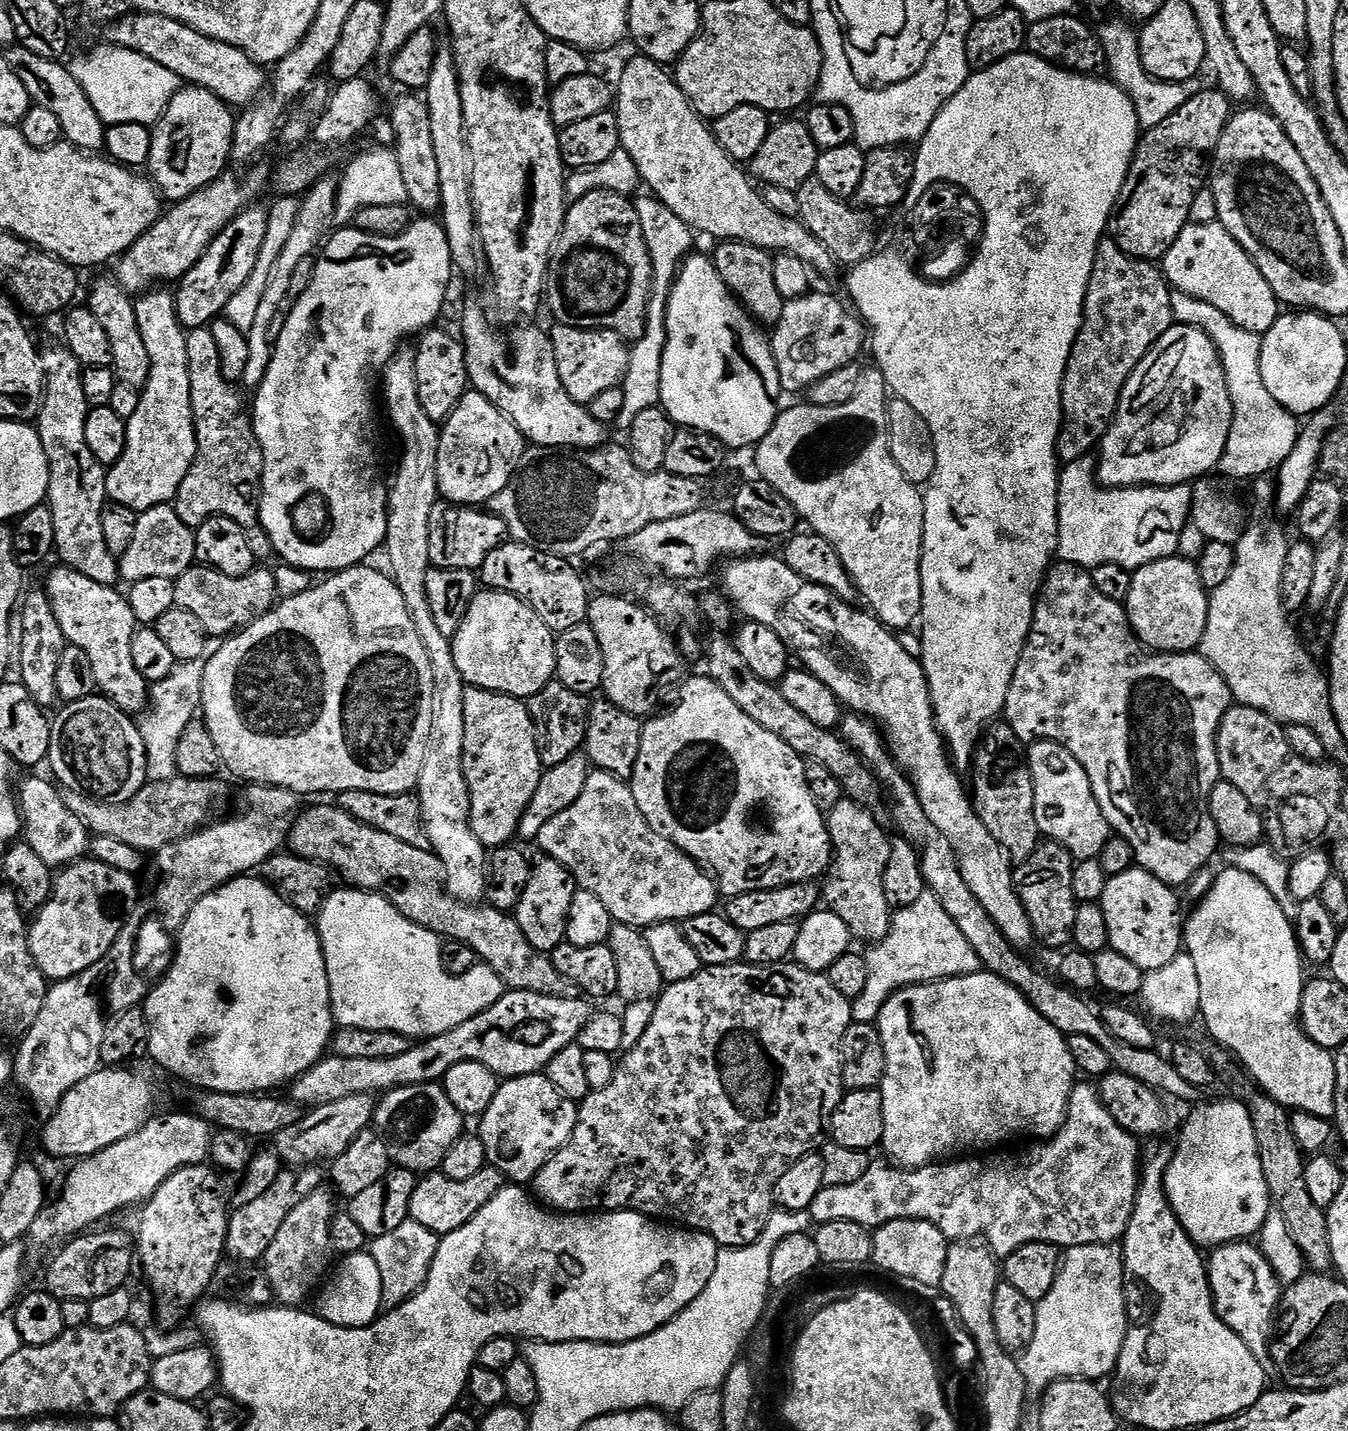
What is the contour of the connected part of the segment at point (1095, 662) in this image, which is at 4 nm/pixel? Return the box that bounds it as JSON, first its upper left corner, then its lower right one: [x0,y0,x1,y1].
[1002,562,1233,886]

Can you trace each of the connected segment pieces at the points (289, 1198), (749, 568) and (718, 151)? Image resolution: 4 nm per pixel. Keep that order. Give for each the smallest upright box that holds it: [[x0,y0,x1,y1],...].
[[227,1166,321,1262],[720,555,1034,950],[614,54,838,272]]

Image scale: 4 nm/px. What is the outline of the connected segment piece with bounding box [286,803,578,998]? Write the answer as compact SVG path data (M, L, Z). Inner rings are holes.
M335 803L316 804L305 812L303 809L292 823L286 844L292 855L324 864L339 879L341 876L349 889L386 890L388 901L429 934L444 940L466 942L466 946L470 946L470 950L474 950L509 989L577 998L576 987L554 970L551 955L530 946L515 915L479 903L467 904L450 895L444 883L444 867L435 852L418 850L418 846L410 846L391 834L382 834L382 830L374 830L374 826L358 822L358 818L350 818L350 814Z

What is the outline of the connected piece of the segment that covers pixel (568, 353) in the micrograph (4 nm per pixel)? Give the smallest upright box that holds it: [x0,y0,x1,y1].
[550,324,630,406]

